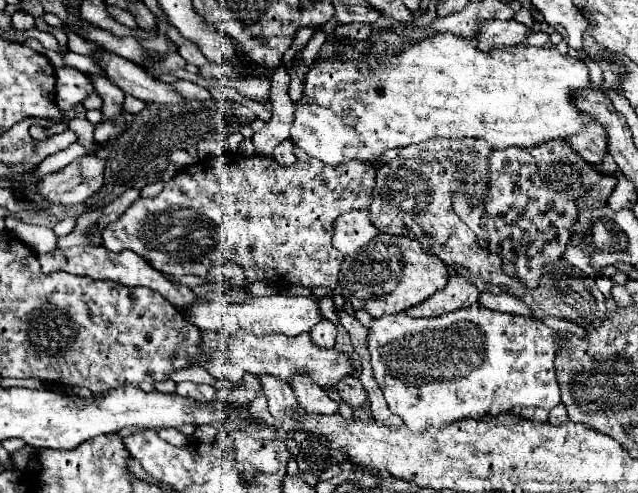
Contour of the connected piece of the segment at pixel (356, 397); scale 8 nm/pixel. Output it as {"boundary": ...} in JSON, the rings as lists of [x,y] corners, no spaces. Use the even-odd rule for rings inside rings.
{"boundary":[[[345,376],[345,378],[341,378],[341,380],[337,382],[337,392],[339,392],[339,396],[343,398],[343,402],[347,402],[351,408],[369,404],[367,392],[365,392],[363,384],[359,382],[359,378],[355,378],[355,376]]]}

